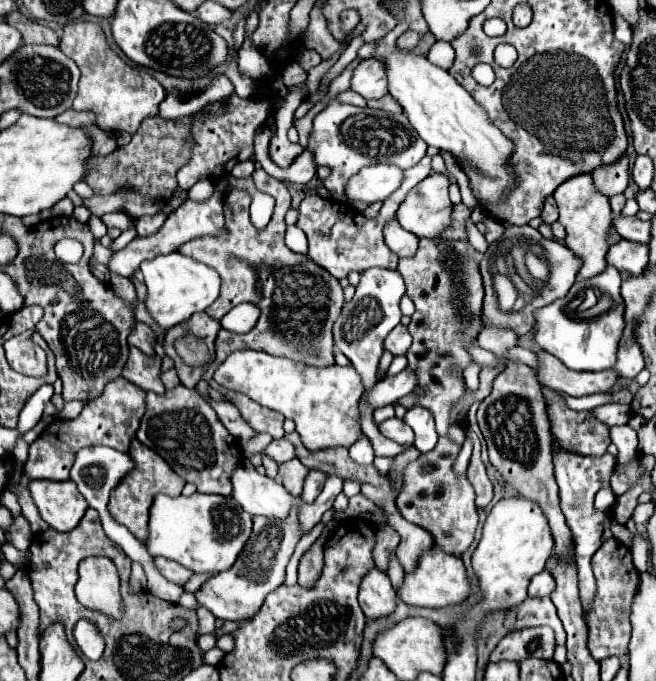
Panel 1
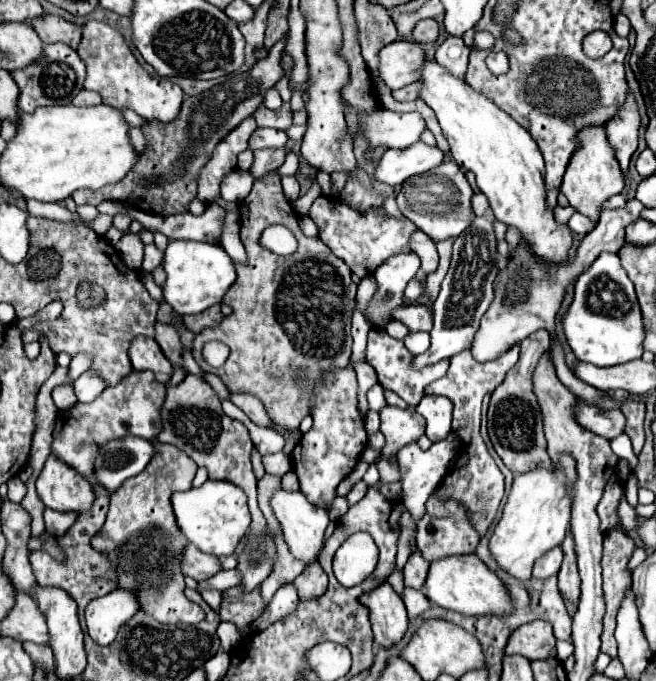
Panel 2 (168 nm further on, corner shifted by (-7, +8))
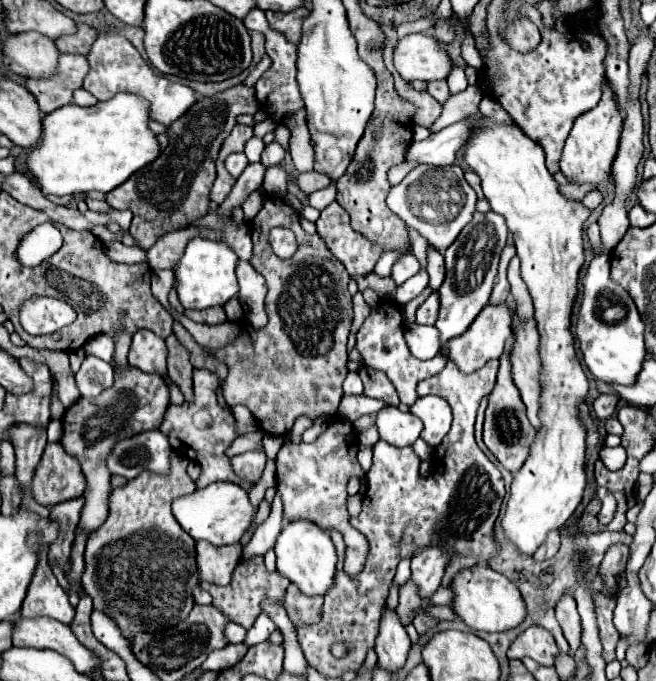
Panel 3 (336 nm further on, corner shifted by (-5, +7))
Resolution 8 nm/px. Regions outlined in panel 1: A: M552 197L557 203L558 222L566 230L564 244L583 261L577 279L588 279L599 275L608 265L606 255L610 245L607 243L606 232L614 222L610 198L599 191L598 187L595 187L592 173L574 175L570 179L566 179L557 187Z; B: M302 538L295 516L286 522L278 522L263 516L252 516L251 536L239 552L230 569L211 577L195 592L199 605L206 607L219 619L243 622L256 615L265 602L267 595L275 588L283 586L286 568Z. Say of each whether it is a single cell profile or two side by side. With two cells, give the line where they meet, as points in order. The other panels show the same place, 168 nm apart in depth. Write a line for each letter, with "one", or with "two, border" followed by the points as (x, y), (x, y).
A: one
B: one

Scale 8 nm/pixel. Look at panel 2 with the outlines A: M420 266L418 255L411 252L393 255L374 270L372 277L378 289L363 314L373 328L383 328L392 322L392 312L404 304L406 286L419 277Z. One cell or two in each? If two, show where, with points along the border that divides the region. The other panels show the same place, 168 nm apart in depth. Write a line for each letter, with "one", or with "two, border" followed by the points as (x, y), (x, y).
A: one

